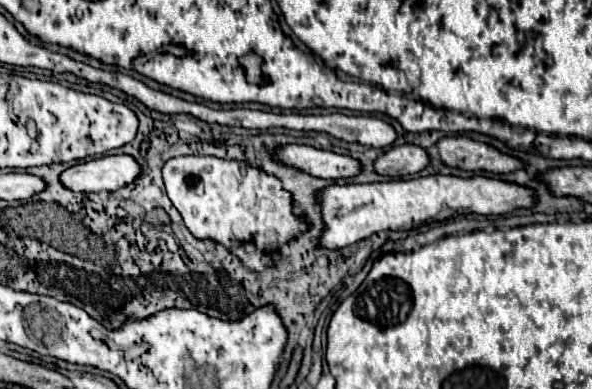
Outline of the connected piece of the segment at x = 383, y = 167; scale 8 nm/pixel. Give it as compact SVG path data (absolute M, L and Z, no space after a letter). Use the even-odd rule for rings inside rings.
M399 145L391 147L383 157L375 161L375 169L387 177L409 177L423 171L429 165L429 155L419 145Z

